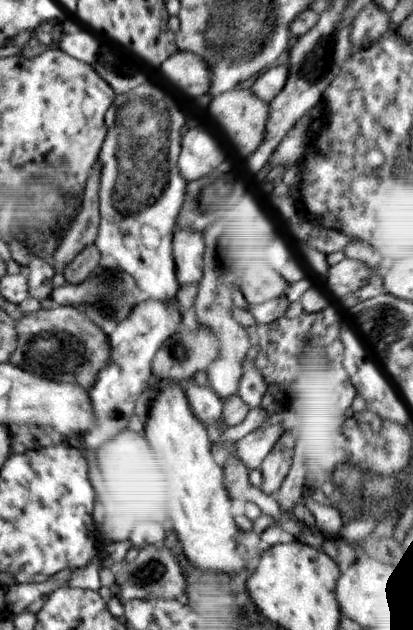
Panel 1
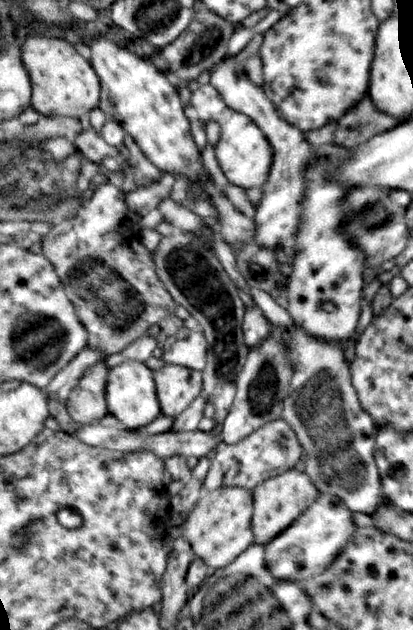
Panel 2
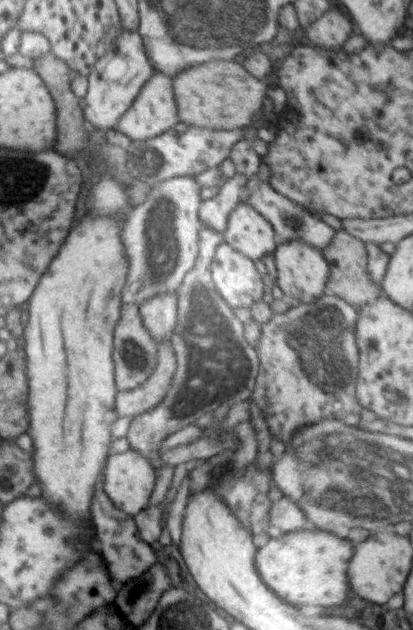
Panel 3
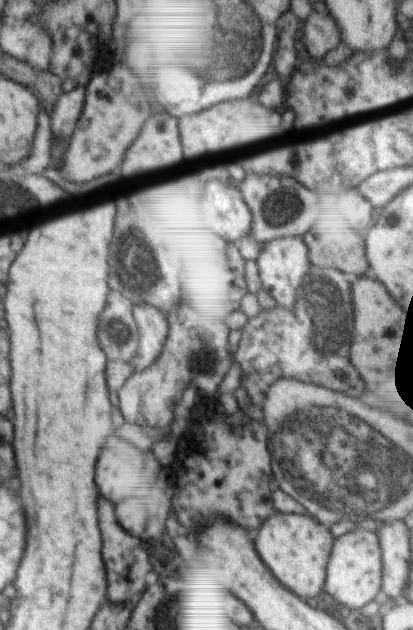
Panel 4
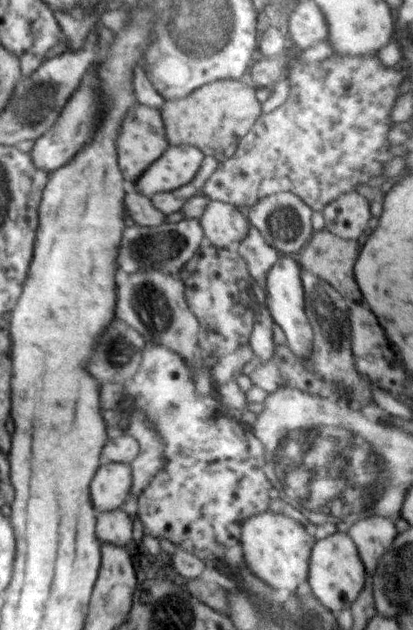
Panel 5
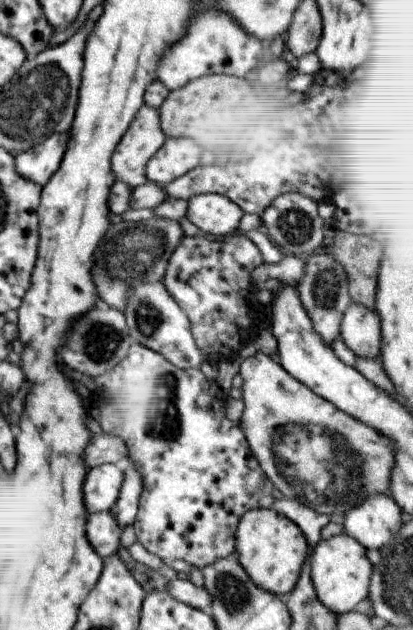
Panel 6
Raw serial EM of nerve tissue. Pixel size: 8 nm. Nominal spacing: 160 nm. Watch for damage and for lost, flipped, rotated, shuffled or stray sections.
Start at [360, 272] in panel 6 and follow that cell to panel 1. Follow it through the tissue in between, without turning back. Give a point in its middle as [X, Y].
[347, 276]

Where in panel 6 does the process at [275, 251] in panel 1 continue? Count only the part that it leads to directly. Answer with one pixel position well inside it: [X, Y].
[214, 214]

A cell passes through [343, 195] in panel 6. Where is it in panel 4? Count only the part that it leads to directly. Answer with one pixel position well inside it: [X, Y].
[359, 214]

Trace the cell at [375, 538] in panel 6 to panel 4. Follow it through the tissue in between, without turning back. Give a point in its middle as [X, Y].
[394, 536]

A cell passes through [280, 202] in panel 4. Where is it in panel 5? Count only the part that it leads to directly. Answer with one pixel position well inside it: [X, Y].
[285, 223]

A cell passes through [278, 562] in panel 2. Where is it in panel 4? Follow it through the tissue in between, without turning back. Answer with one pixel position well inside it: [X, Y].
[116, 106]

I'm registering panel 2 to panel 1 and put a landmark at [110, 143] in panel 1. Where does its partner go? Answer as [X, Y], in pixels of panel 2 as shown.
[357, 443]

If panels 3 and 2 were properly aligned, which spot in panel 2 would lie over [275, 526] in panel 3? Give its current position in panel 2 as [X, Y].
[98, 126]

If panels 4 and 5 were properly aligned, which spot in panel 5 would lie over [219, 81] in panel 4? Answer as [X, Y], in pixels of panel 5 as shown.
[204, 63]

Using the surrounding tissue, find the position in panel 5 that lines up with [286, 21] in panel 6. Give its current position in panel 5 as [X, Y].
[281, 21]

